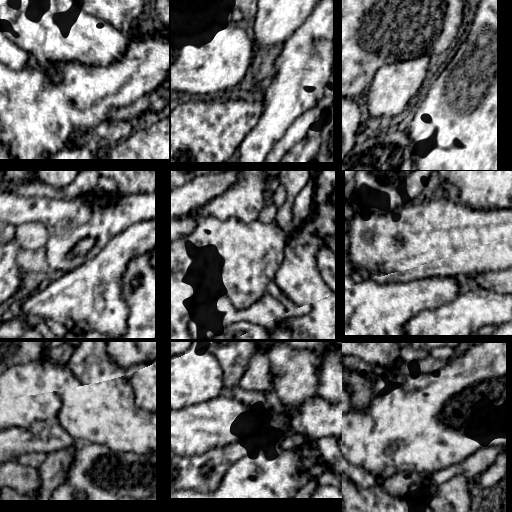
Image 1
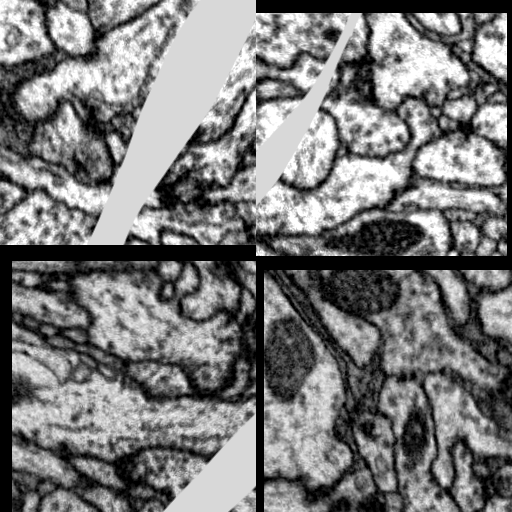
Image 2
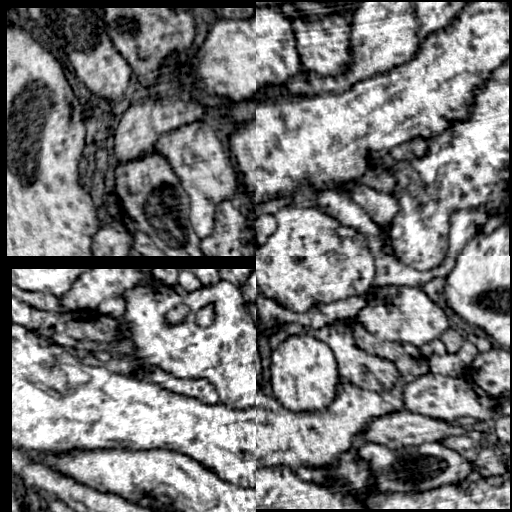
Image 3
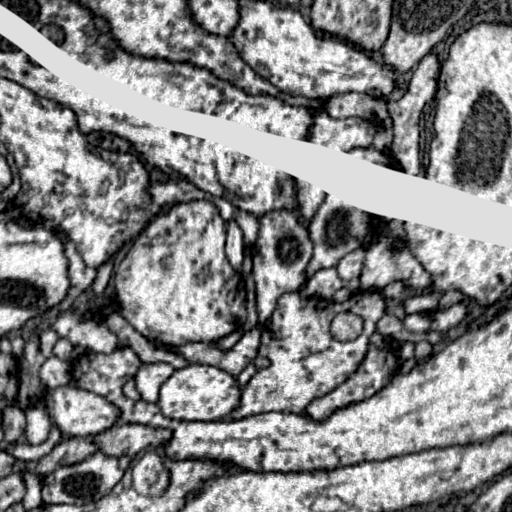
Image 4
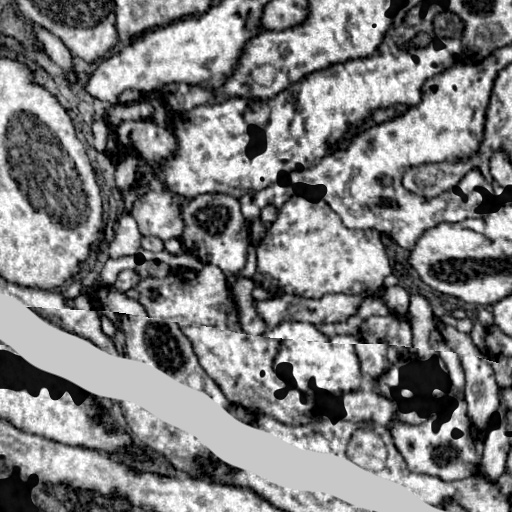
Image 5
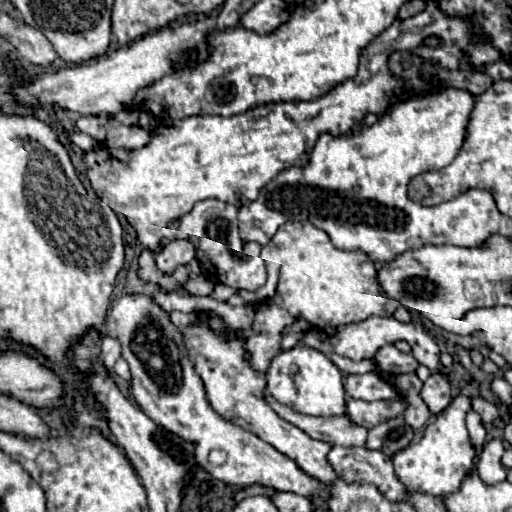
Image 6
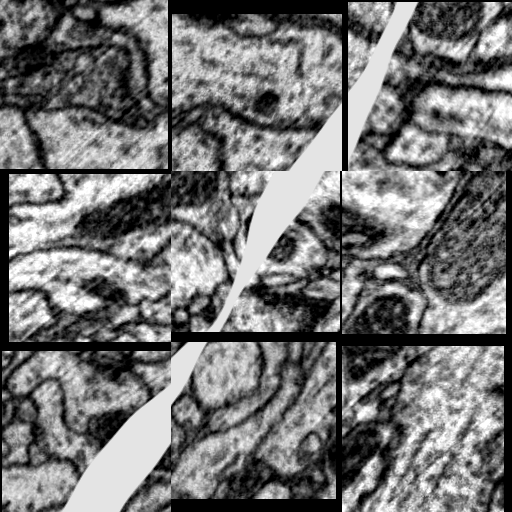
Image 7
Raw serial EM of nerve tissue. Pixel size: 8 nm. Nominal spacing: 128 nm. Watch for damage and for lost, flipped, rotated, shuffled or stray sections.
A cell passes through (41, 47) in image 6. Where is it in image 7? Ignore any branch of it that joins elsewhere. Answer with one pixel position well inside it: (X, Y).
(505, 36)

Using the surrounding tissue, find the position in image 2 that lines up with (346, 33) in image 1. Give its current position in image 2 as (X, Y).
(414, 295)

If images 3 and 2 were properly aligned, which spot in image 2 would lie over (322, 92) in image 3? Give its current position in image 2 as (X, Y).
(55, 58)

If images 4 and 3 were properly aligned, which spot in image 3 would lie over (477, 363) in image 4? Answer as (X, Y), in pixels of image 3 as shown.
(35, 370)

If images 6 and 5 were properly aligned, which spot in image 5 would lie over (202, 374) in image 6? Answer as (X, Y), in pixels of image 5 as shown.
(210, 352)

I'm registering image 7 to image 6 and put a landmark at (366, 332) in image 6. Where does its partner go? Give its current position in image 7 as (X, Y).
(159, 330)

